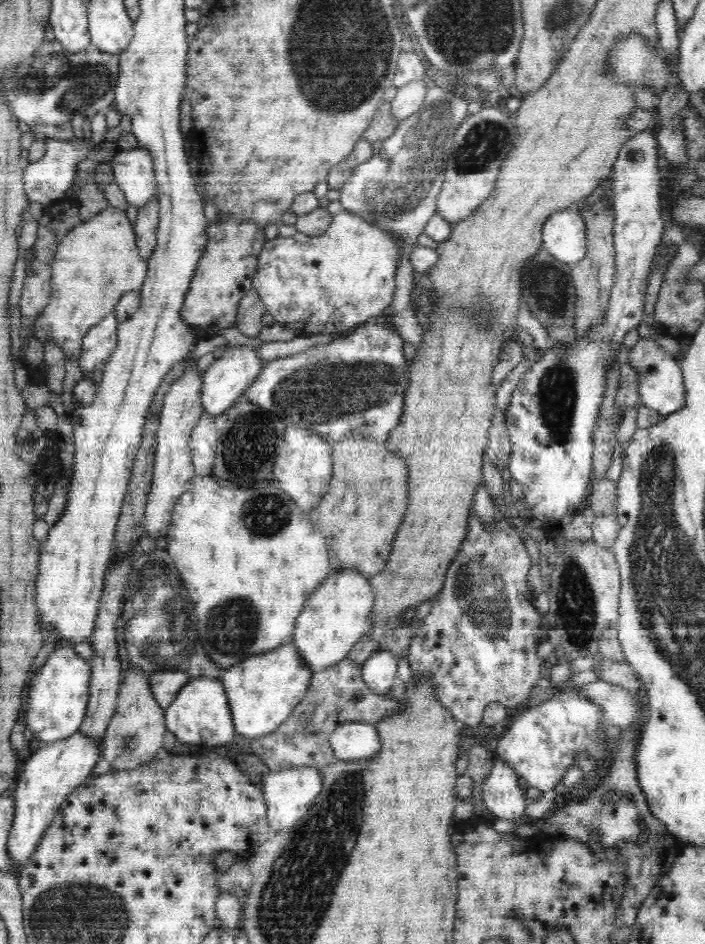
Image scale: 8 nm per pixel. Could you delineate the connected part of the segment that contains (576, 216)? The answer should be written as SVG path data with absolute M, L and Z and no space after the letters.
M575 207L550 213L541 232L542 247L564 263L580 262L587 253L584 219Z

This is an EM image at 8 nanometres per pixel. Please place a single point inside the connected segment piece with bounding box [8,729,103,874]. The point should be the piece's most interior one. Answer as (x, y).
(45, 779)

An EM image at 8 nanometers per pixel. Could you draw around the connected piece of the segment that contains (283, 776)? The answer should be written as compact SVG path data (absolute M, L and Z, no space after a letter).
M314 765L270 771L263 785L263 794L267 805L267 821L270 824L271 833L276 834L286 828L292 828L302 816L306 816L322 788L323 772Z

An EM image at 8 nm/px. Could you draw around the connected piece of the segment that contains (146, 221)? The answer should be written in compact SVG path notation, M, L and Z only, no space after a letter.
M154 198L138 209L136 227L136 240L142 257L148 259L154 254L157 242L157 228L159 224L159 201Z

